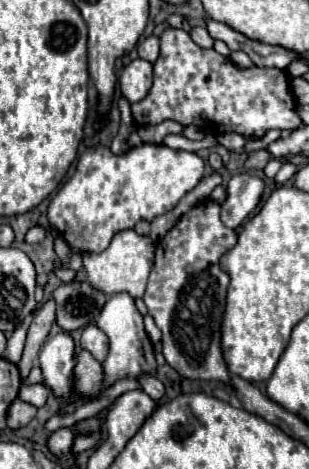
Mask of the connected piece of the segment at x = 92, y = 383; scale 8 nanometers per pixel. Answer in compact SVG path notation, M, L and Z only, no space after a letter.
M82 350L78 354L78 366L76 366L76 392L86 398L86 396L96 396L100 390L100 380L102 380L102 368L100 362L94 360L94 356L88 350Z

